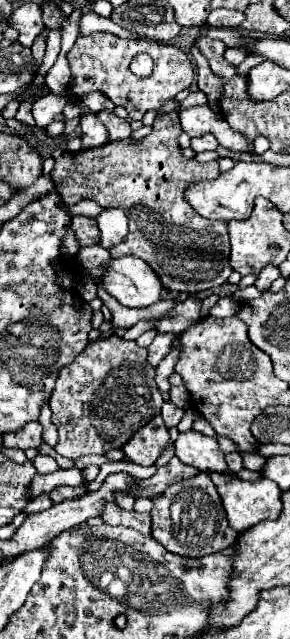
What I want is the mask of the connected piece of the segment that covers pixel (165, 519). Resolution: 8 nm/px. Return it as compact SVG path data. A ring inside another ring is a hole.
M200 473L192 479L174 483L168 487L168 491L164 491L164 495L152 497L152 503L152 537L174 555L198 559L228 549L238 537L238 533L228 525L222 499L216 493L216 487L208 473Z

